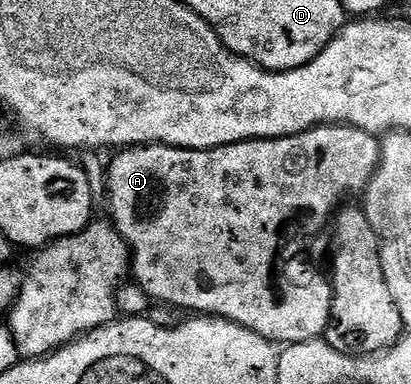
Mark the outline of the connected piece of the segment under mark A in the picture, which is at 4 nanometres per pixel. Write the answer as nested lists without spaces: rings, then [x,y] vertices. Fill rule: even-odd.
[[[335,124],[333,126],[313,126],[299,134],[290,134],[287,138],[252,138],[249,142],[237,142],[227,146],[217,146],[211,150],[185,150],[179,146],[164,146],[161,144],[147,144],[122,148],[110,162],[110,171],[106,174],[106,190],[110,193],[110,214],[114,226],[120,236],[130,245],[130,260],[132,263],[133,281],[138,281],[138,286],[150,298],[158,302],[167,302],[170,306],[179,306],[186,312],[197,312],[202,316],[216,318],[229,318],[230,321],[256,332],[271,344],[293,344],[295,342],[312,342],[325,335],[327,326],[330,325],[330,309],[334,299],[334,288],[331,279],[321,274],[312,263],[306,262],[309,256],[310,242],[306,238],[314,238],[318,230],[327,229],[328,223],[335,217],[336,211],[347,201],[349,194],[361,195],[378,167],[380,142],[377,137],[354,126]],[[290,241],[286,254],[294,258],[290,266],[294,270],[302,270],[298,274],[298,282],[293,282],[288,275],[282,274],[277,278],[274,275],[274,265],[278,262],[278,253],[282,245]]]

